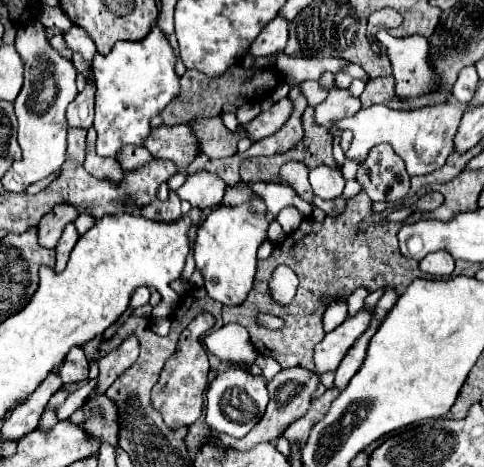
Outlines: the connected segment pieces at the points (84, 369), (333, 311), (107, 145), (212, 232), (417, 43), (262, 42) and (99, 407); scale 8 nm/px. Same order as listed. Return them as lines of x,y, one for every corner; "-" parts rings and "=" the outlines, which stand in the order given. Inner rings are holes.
73,349
69,351
65,363
59,367
59,377
63,383
77,383
85,381
89,375
89,365
83,355
83,349
=
331,301
323,315
323,329
325,333
333,331
337,325
341,325
347,319
347,301
=
153,27
141,41
117,41
109,55
97,53
93,57
95,75
95,129
97,129
97,155
115,157
127,145
143,145
149,137
149,121
179,93
179,77
175,73
175,55
161,33
=
253,197
241,205
219,205
211,209
207,219
199,225
195,243
195,263
205,277
205,289
211,299
223,305
241,305
251,291
257,263
257,249
267,239
267,207
261,197
=
381,31
381,45
389,49
397,97
423,95
435,87
435,73
427,61
429,41
425,37
395,39
387,31
=
275,17
271,23
267,23
253,41
253,47
249,49
251,57
269,57
277,51
283,51
287,45
287,27
289,23
283,17
=
95,395
83,405
83,411
87,415
87,433
101,443
107,441
117,447
117,405
105,395

